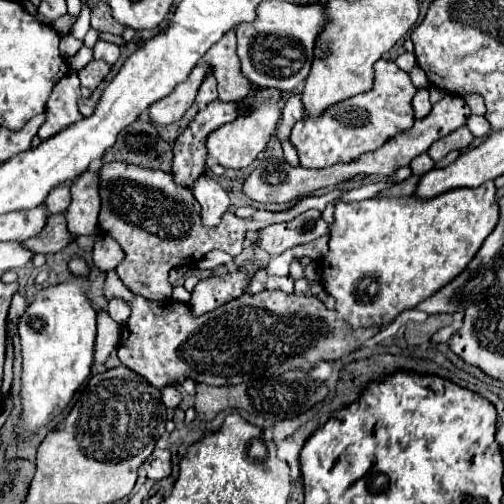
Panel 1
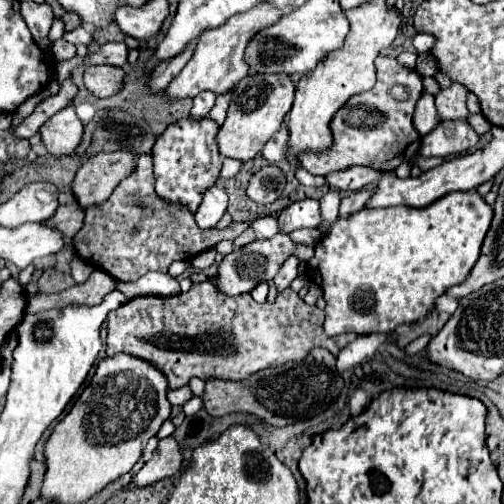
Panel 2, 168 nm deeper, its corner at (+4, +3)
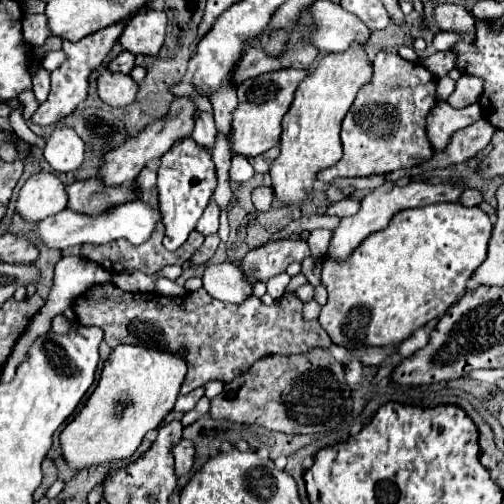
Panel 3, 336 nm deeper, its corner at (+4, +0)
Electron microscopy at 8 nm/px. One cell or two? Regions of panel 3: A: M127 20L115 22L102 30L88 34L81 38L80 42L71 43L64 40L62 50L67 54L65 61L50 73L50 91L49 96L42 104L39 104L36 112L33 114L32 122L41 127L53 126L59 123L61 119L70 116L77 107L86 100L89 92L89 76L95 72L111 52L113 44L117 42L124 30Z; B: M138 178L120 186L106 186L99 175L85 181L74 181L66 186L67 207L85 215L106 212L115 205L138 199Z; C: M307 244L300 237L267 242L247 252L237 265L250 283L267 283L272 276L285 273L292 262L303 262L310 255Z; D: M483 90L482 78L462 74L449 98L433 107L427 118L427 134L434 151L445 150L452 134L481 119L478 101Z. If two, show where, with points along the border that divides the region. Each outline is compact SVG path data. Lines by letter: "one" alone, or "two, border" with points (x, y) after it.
A: one
B: one
C: one
D: two, border (445, 101), (457, 108), (465, 107), (470, 103), (477, 103)

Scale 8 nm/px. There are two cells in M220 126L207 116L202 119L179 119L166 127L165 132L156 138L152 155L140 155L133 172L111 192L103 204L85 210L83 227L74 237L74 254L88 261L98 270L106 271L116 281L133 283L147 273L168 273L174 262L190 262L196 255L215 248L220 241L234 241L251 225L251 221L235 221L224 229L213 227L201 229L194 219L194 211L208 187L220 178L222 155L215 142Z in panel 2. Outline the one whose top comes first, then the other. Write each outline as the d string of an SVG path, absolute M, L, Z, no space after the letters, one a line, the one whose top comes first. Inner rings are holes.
M190 116L171 123L170 126L166 127L165 132L156 138L150 157L152 157L154 164L155 191L157 195L160 195L160 198L187 206L188 210L192 212L200 207L203 193L220 178L222 155L220 155L215 142L219 129L218 123L209 116L202 119L194 119Z
M140 155L136 160L133 172L111 192L111 196L103 204L85 210L83 227L74 237L74 254L88 261L98 270L106 271L116 281L133 283L147 273L168 273L174 262L190 262L196 255L215 248L220 241L234 241L249 228L251 221L235 221L224 229L213 227L201 229L194 219L194 212L187 206L168 202L160 198L155 191L154 164L149 155Z

